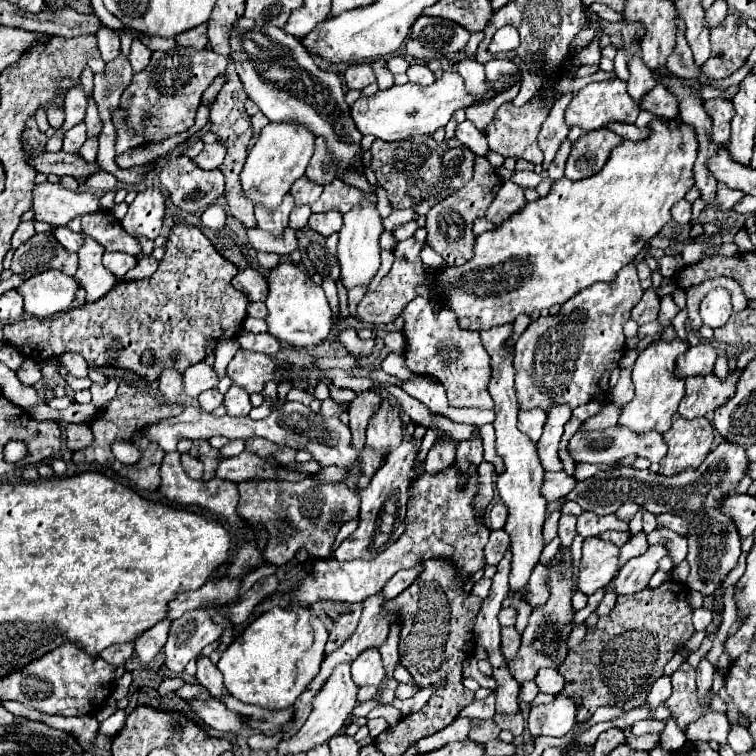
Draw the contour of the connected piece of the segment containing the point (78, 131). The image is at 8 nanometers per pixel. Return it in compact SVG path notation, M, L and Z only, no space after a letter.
M80 122L70 128L64 136L64 152L80 152L80 146L86 142L86 124Z

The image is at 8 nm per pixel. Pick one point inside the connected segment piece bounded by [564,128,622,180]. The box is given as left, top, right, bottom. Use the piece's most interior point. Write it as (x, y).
(590, 152)

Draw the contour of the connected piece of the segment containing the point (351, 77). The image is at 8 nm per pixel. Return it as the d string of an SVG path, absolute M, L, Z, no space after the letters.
M366 62L364 64L352 64L352 66L348 66L344 78L346 78L346 86L352 88L352 90L364 90L368 84L376 82L372 66L366 64Z

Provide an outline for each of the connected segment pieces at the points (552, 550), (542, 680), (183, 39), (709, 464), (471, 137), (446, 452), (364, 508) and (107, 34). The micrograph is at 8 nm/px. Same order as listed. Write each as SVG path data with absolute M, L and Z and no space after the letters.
M557 536L544 547L540 556L540 562L544 565L548 565L548 562L557 554L560 545L560 539Z
M542 668L534 680L540 688L540 692L546 692L546 694L560 694L562 688L564 688L564 678L558 670L552 670L552 668Z
M206 24L202 26L196 26L194 30L186 30L186 34L180 34L178 38L174 38L176 44L182 44L182 46L192 46L192 48L204 48L206 42L208 42L208 36L206 36Z
M722 440L716 450L712 450L700 468L696 470L684 470L676 476L662 476L652 474L650 470L634 470L634 468L618 468L614 472L598 472L596 476L576 482L574 490L566 496L568 500L574 500L580 504L582 510L594 512L594 514L614 514L622 502L636 502L640 506L646 506L652 514L678 514L680 518L686 518L690 526L688 534L688 564L690 564L690 576L686 580L690 590L698 590L704 596L714 594L716 584L726 578L726 574L738 564L740 556L740 534L732 520L724 516L716 504L722 502L722 498L736 494L738 482L746 474L748 458L744 454L742 446L730 444Z
M464 120L458 130L456 130L456 138L466 144L474 154L478 156L484 156L488 152L488 142L486 142L486 136L484 132L480 132L470 120Z
M440 436L440 438L436 438L434 446L428 452L428 458L424 462L424 470L430 474L438 474L438 470L446 470L446 466L452 466L454 456L456 456L454 440Z
M404 440L398 448L390 452L390 458L384 466L372 476L372 482L366 490L360 490L360 520L354 534L350 534L336 550L334 558L338 560L370 560L376 558L386 546L394 544L406 530L406 502L408 502L408 472L418 454L418 446L414 442Z
M102 26L98 30L96 38L98 38L98 48L102 52L104 62L110 62L110 60L114 60L120 54L120 38L118 38L118 34L114 30Z

